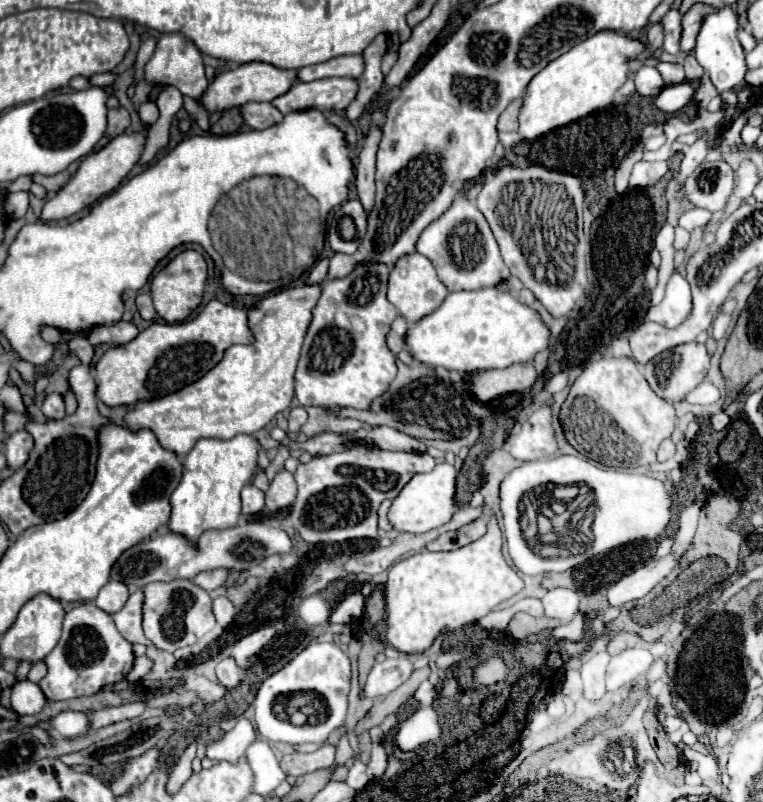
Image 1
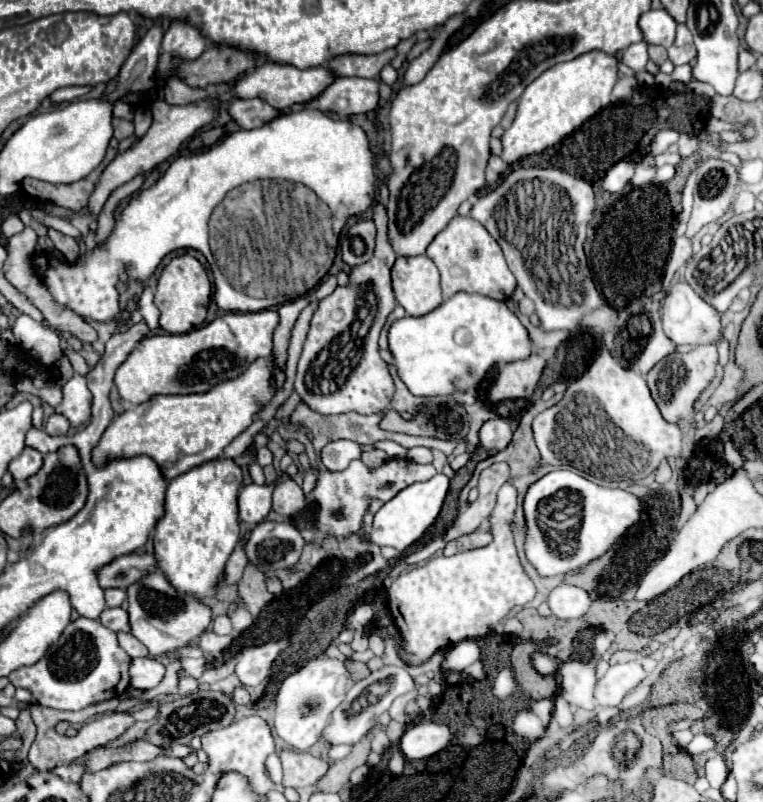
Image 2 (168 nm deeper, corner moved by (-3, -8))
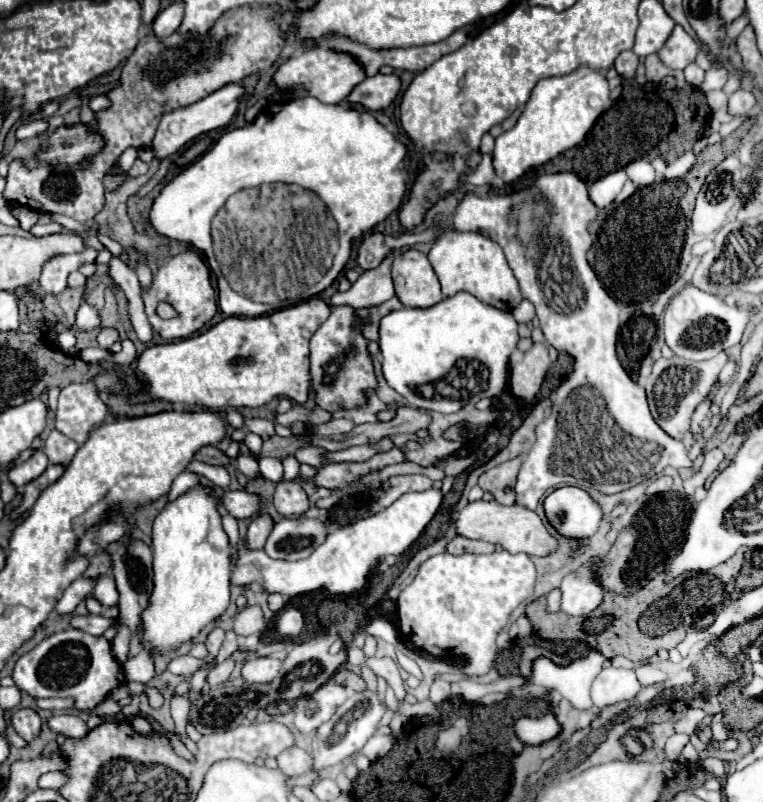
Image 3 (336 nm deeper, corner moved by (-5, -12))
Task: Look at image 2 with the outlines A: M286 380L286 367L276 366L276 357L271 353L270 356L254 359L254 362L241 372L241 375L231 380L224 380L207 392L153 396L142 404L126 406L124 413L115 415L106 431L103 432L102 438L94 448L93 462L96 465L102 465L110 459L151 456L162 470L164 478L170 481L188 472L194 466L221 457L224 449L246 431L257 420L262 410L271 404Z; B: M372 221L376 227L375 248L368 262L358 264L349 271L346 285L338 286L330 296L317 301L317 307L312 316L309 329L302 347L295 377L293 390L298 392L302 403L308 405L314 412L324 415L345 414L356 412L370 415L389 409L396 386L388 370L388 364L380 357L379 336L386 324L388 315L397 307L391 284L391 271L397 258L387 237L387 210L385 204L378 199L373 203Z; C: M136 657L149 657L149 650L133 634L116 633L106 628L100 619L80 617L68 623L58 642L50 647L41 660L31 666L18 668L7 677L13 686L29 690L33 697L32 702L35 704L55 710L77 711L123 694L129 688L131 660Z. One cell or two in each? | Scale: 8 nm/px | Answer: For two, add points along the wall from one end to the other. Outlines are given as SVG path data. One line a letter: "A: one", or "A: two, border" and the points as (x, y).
A: one
B: one
C: two, border (117, 633), (119, 645), (132, 658)

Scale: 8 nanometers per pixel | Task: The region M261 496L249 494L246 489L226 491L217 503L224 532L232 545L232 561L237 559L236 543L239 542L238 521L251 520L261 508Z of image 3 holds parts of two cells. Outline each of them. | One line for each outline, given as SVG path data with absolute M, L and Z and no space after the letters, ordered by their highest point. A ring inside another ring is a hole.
M242 489L224 492L219 502L228 510L228 513L236 518L236 521L243 519L248 521L258 514L262 503L260 497Z
M218 501L217 503L217 511L220 513L222 518L222 526L224 527L224 532L228 535L229 541L232 545L232 561L236 561L237 559L237 549L235 549L236 543L239 542L241 537L239 536L238 530L238 521L236 518L228 513L228 510L224 508L223 505Z

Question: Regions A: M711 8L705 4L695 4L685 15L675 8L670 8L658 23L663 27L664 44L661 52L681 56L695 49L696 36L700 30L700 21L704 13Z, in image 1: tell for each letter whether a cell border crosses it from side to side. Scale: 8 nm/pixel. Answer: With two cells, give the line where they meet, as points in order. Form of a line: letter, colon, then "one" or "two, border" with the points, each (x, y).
A: two, border (682, 15), (679, 21), (679, 52), (681, 54)

